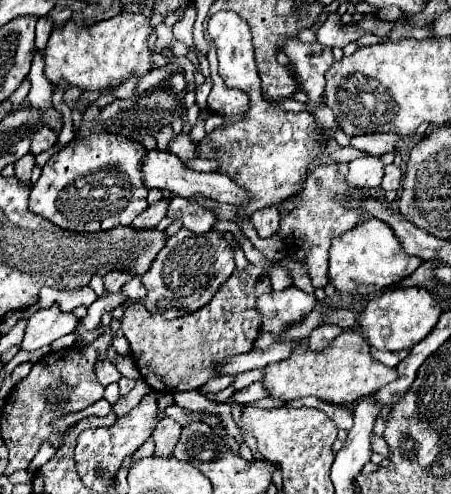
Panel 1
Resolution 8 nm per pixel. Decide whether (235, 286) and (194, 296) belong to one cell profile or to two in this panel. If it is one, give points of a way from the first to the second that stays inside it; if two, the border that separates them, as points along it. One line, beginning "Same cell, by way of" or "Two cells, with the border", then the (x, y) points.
Two cells, with the border (188, 315), (195, 313), (198, 309), (203, 309), (204, 305), (208, 305), (216, 296), (216, 293), (219, 293), (220, 287), (237, 269)

